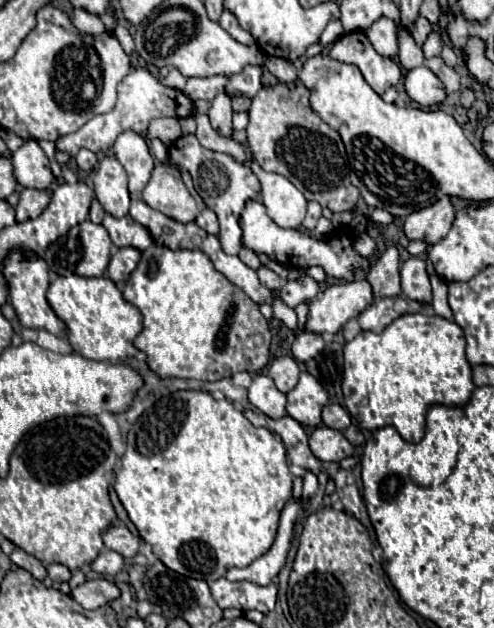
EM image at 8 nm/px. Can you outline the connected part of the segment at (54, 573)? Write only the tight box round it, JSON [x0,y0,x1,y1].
[45,565,71,583]

